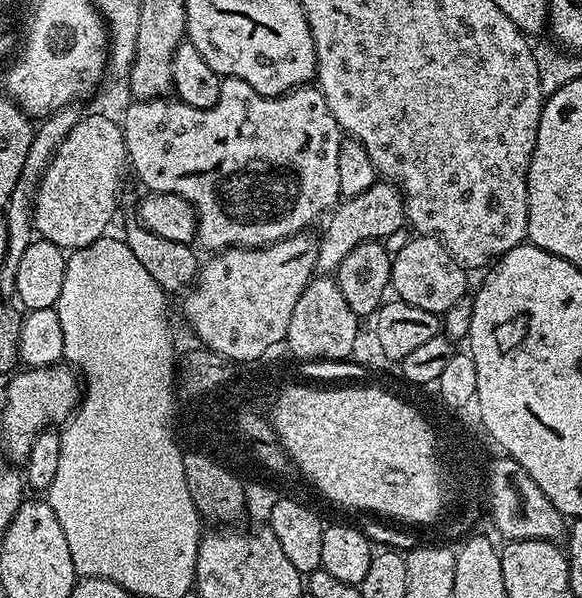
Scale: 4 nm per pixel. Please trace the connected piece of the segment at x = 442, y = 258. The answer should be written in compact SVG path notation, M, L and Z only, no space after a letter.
M413 236L413 239L392 255L393 281L391 290L400 301L411 304L415 308L423 308L423 312L431 312L443 316L455 300L466 297L465 274L458 263L453 261L445 245L437 238Z

